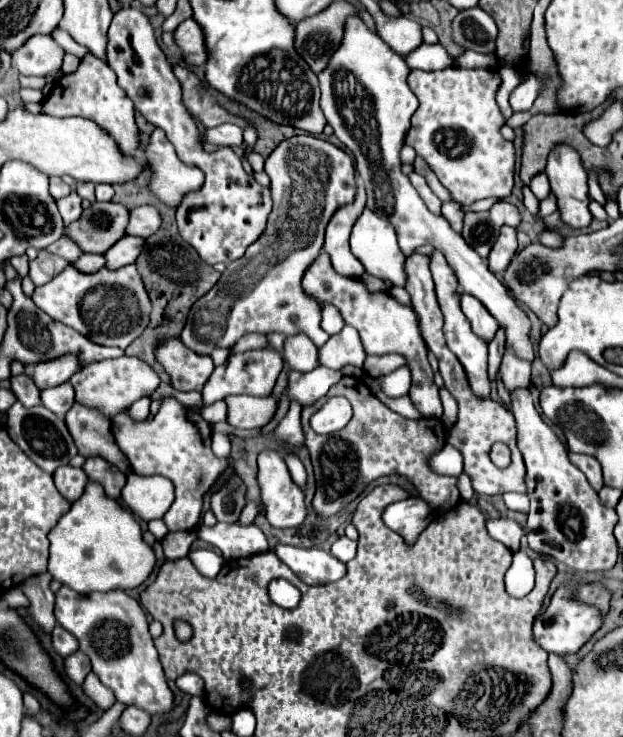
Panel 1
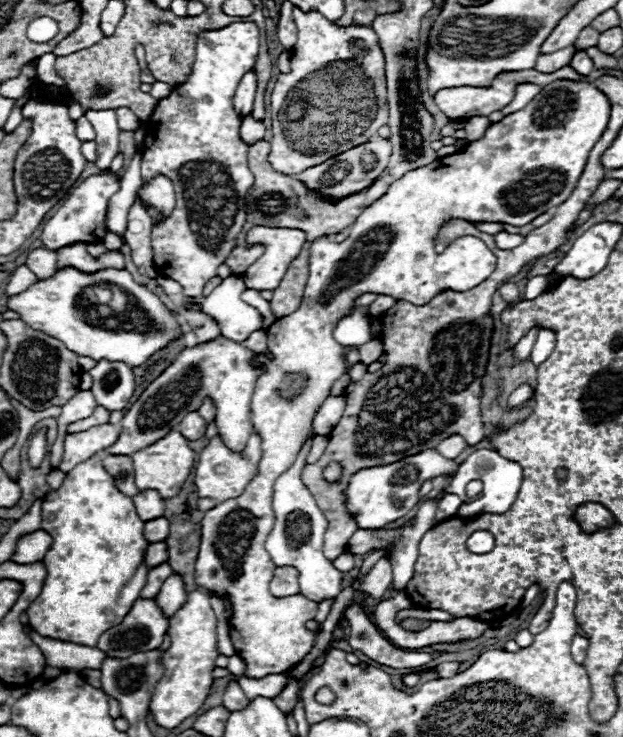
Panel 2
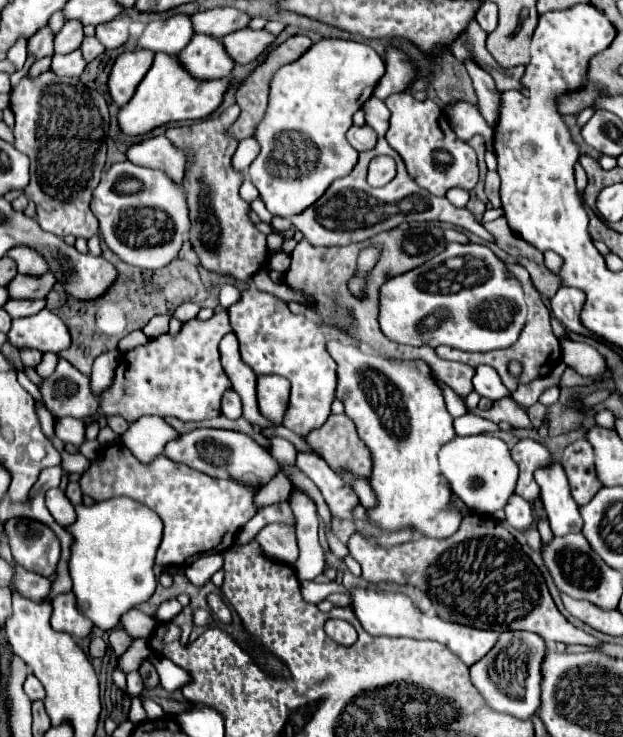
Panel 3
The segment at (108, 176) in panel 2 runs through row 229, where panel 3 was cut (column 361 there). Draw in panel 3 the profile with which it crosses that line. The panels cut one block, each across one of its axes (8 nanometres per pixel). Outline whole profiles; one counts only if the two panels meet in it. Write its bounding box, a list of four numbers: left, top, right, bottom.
[248,38,384,216]

